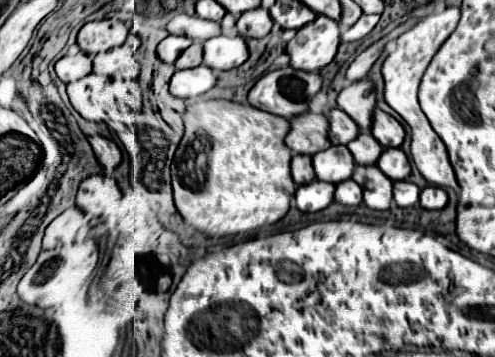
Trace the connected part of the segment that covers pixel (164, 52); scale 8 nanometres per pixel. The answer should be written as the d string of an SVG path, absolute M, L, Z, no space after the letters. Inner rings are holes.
M169 35L165 37L159 47L157 47L157 57L165 63L173 63L193 41L189 37L177 37L177 35Z

